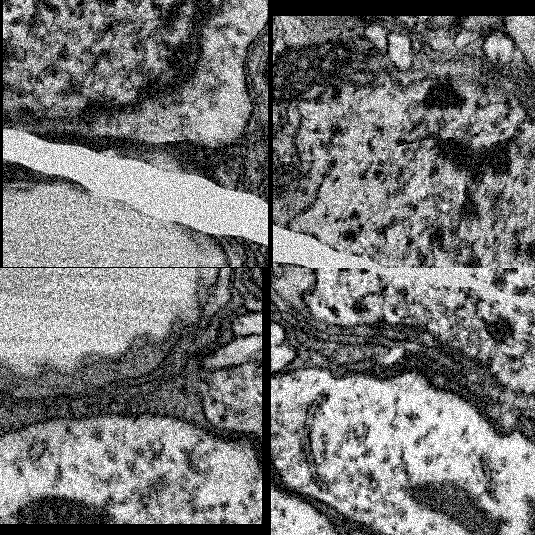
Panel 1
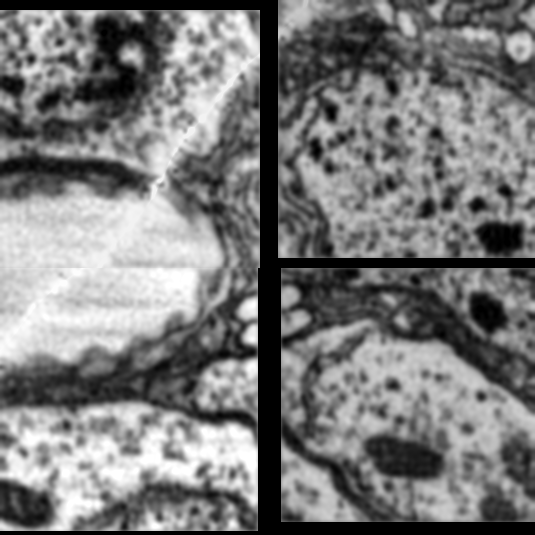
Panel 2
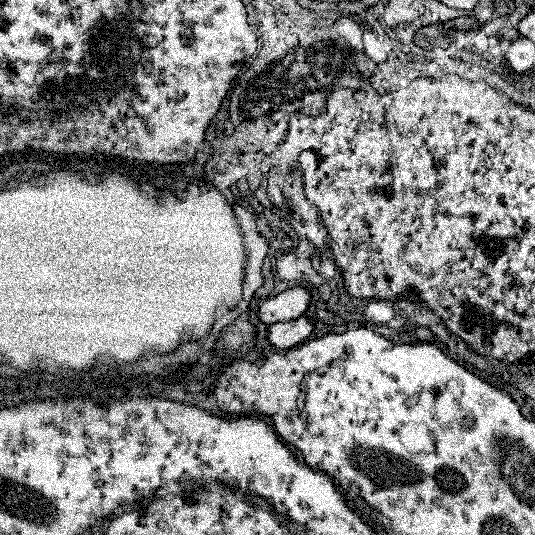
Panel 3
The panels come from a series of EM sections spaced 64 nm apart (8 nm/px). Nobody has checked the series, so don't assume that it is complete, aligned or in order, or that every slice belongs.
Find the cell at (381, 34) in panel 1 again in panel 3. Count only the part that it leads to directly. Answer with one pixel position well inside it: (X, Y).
(351, 31)

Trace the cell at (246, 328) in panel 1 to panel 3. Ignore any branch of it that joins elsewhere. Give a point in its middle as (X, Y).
(290, 305)

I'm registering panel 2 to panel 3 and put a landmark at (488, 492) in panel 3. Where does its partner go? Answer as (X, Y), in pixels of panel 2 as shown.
(492, 480)

